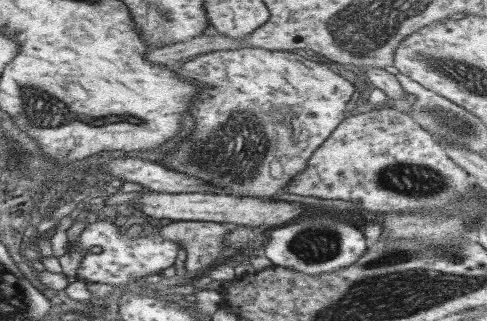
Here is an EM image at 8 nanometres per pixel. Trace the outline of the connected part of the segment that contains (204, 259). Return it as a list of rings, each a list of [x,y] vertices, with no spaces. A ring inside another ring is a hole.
[[[202,220],[175,221],[162,225],[157,234],[184,248],[186,272],[210,266],[224,249],[223,241],[230,227]]]

